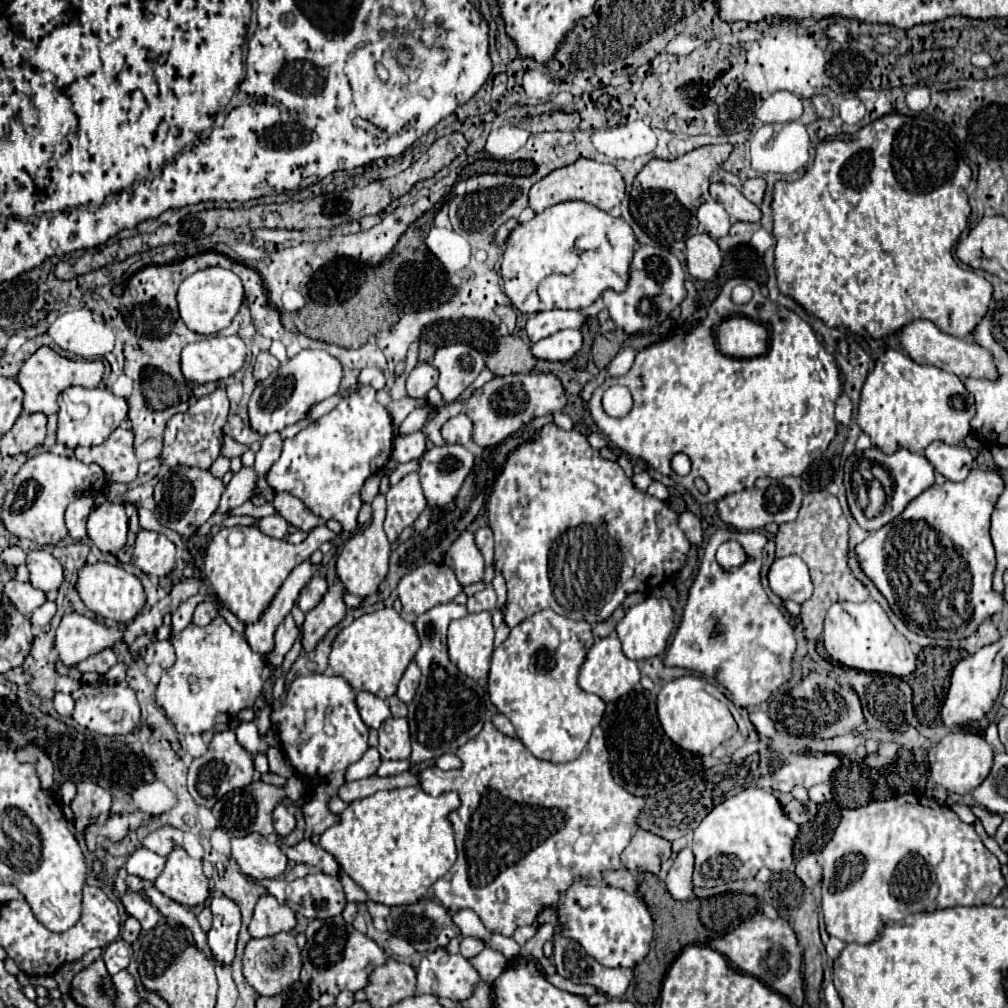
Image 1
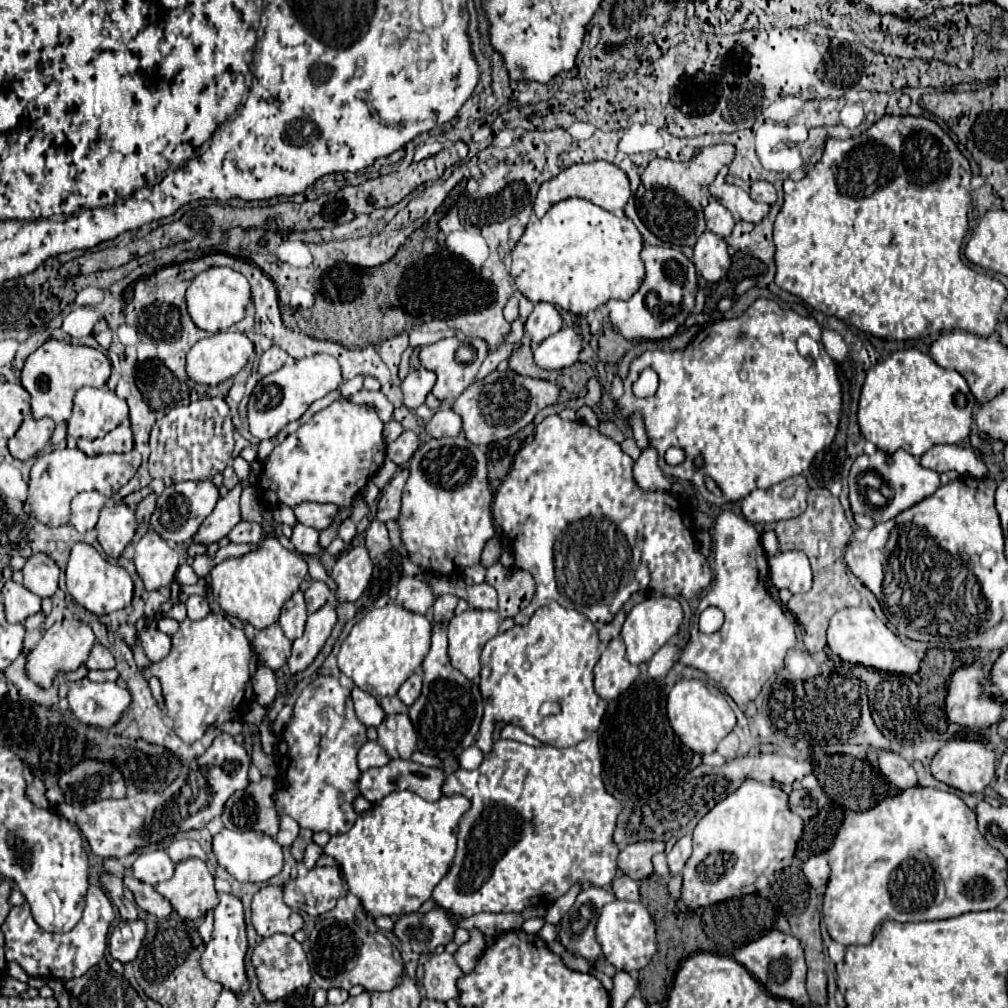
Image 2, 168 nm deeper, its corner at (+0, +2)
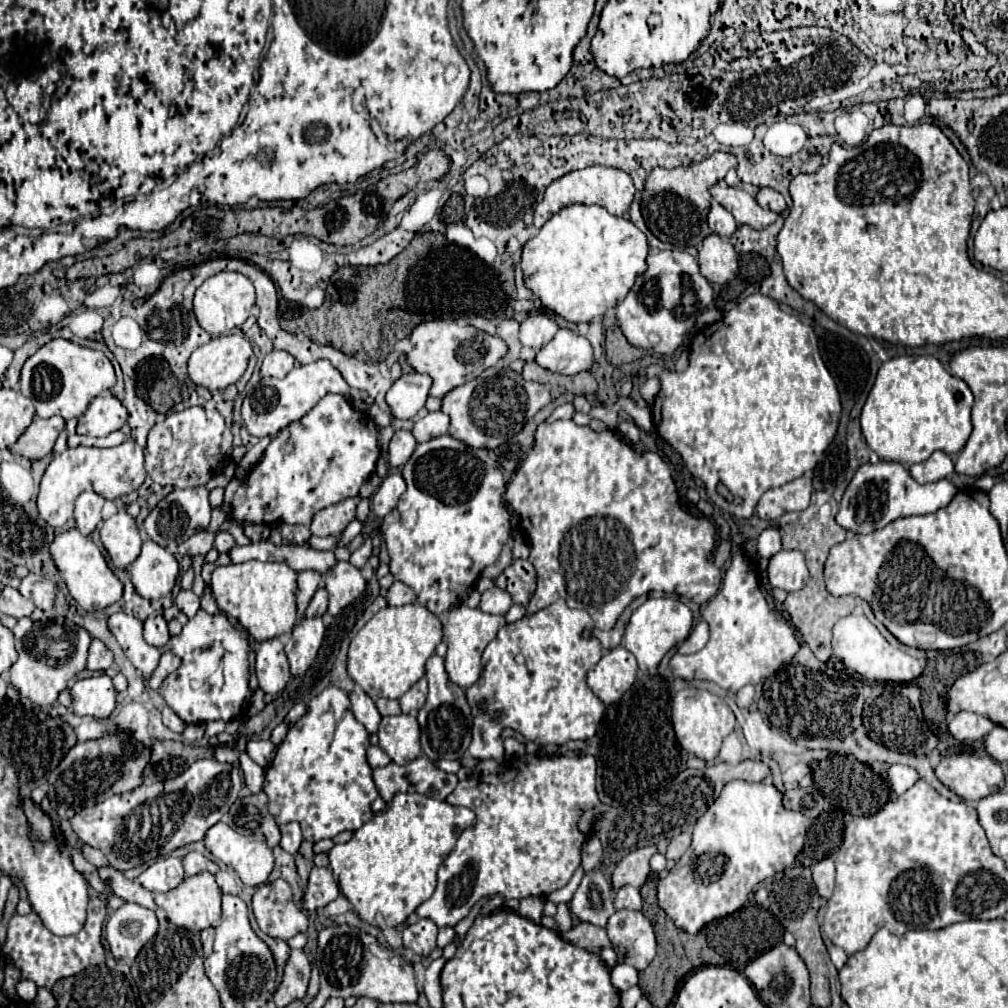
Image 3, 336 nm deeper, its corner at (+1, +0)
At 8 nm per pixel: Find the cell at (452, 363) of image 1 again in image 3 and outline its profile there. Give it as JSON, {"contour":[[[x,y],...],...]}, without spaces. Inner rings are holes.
{"contour":[[[452,320],[424,322],[412,330],[410,340],[414,342],[414,350],[408,352],[406,358],[416,372],[428,374],[434,380],[430,388],[430,396],[434,398],[444,398],[450,390],[478,378],[506,354],[506,344],[500,338],[484,334],[472,326],[460,326]]]}

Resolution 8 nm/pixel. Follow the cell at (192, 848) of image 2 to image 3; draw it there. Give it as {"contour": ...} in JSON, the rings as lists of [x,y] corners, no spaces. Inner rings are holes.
{"contour":[[[188,852],[182,858],[182,864],[184,864],[184,870],[186,870],[188,876],[198,874],[198,872],[204,872],[204,870],[208,870],[212,874],[218,872],[218,866],[212,860],[208,860],[204,854],[200,854],[200,852]]]}

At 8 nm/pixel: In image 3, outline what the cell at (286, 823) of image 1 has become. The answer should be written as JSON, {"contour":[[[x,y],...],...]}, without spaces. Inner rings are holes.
{"contour":[[[288,822],[288,824],[280,826],[280,830],[282,830],[280,848],[284,848],[290,854],[296,854],[300,848],[300,842],[302,842],[302,832],[300,832],[298,822]]]}

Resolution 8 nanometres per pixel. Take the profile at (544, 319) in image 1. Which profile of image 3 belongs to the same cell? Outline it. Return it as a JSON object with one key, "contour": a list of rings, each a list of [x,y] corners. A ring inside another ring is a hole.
{"contour":[[[534,314],[520,324],[520,342],[524,346],[540,350],[544,344],[548,344],[554,338],[556,332],[558,332],[558,324],[550,316]]]}

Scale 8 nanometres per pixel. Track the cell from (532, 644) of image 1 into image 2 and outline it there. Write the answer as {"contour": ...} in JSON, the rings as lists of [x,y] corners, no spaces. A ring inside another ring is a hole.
{"contour":[[[555,600],[539,608],[529,624],[513,626],[491,638],[481,654],[479,690],[484,710],[475,746],[485,754],[491,752],[496,722],[515,724],[555,748],[583,742],[599,728],[607,708],[607,702],[593,690],[593,666],[597,660],[599,638],[593,622],[577,610],[559,606]],[[545,702],[555,702],[561,710],[543,716],[539,710]]]}

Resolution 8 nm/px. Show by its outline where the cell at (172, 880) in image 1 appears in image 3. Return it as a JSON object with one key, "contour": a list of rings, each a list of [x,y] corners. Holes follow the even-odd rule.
{"contour":[[[200,872],[196,876],[186,876],[182,880],[182,884],[172,888],[170,892],[156,894],[154,900],[160,908],[166,910],[170,922],[174,922],[180,928],[196,932],[196,930],[204,930],[208,926],[218,926],[218,922],[220,922],[220,896],[222,896],[222,892],[216,886],[214,876],[210,872]]]}

